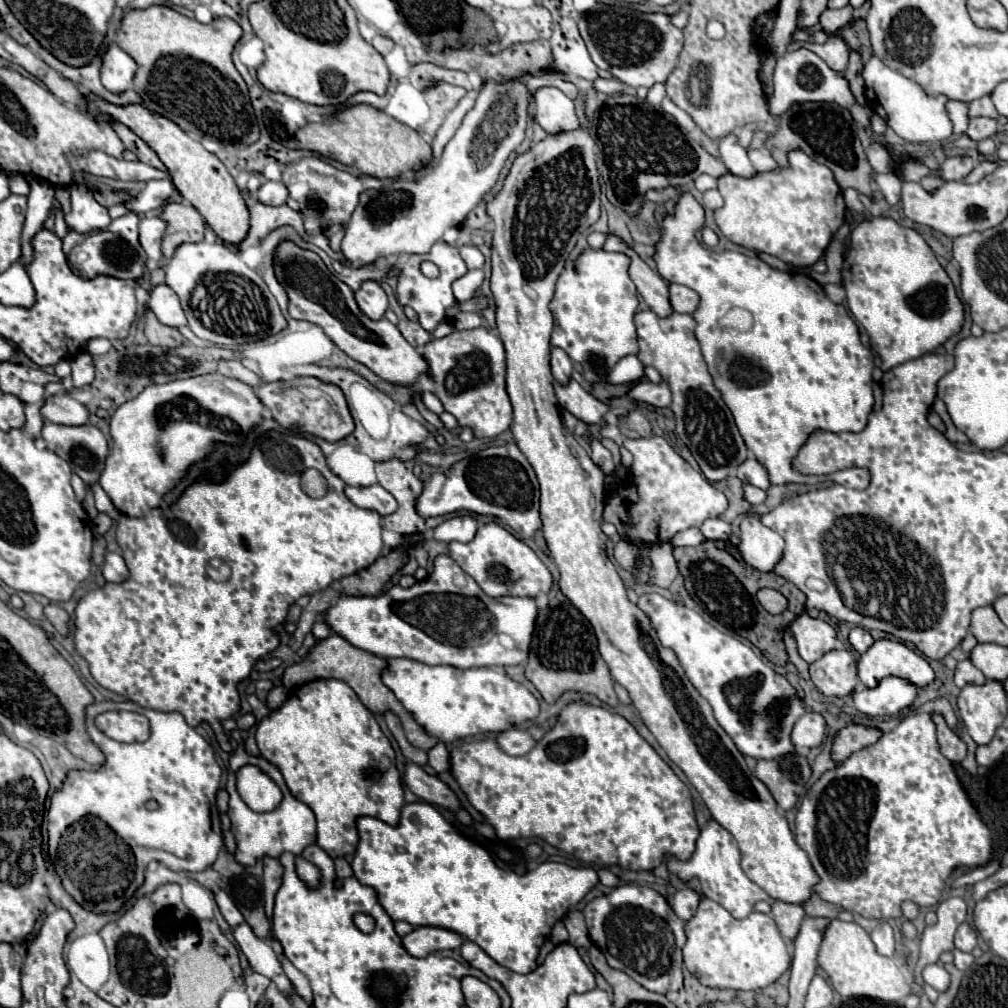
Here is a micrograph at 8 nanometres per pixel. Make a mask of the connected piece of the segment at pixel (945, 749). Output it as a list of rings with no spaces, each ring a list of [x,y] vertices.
[[[935,712],[935,714],[931,714],[931,718],[933,718],[935,726],[937,726],[937,742],[939,742],[939,748],[941,748],[943,756],[953,764],[961,762],[967,756],[965,742],[947,726],[947,722],[945,722],[945,718],[941,714]]]

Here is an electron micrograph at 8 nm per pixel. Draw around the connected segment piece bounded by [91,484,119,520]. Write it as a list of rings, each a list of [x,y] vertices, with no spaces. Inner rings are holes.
[[[93,484],[91,490],[93,490],[93,494],[95,494],[93,498],[95,498],[97,510],[99,510],[99,512],[105,512],[105,514],[109,514],[113,520],[117,520],[117,518],[119,518],[119,512],[113,508],[113,504],[111,504],[109,496],[105,494],[105,490],[103,490],[99,484]]]

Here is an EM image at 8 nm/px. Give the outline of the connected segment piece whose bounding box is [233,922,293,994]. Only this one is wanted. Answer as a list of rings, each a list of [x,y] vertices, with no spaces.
[[[245,922],[233,930],[233,936],[255,972],[271,978],[283,994],[293,992],[293,986],[291,986],[289,978],[285,976],[285,972],[267,940],[259,940],[257,936],[253,936],[253,930]]]

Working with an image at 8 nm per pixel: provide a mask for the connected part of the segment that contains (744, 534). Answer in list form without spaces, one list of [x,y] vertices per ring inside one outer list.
[[[753,516],[743,518],[739,538],[741,542],[737,548],[743,560],[761,572],[773,570],[773,566],[783,556],[785,540],[777,532],[765,528],[759,518],[753,518]]]

